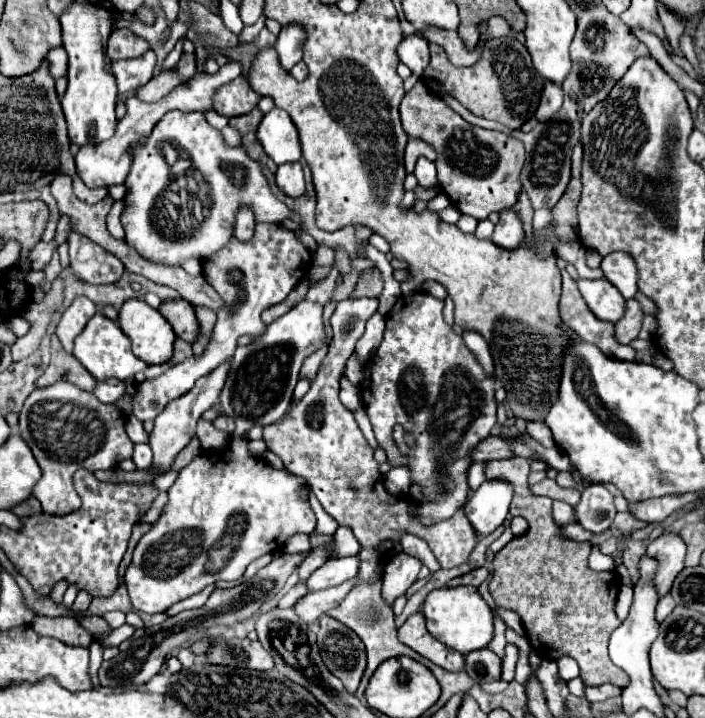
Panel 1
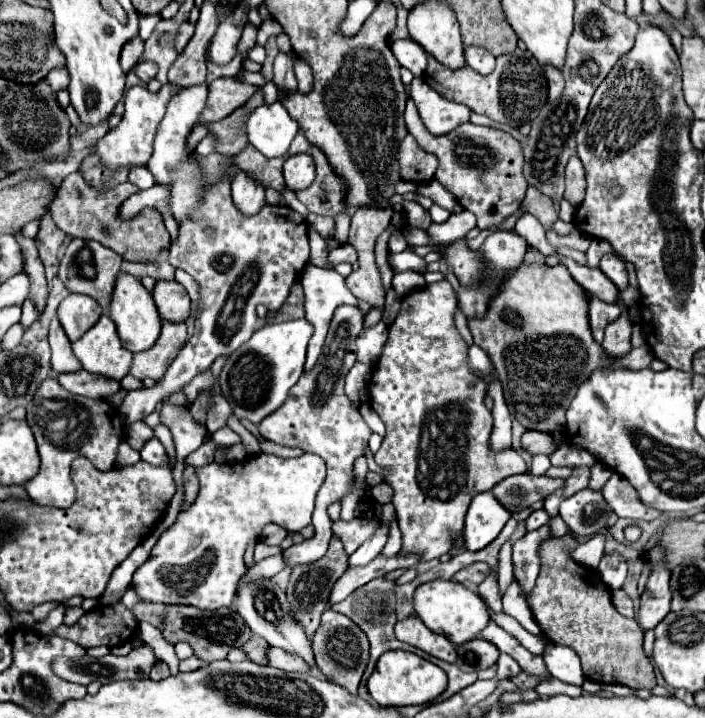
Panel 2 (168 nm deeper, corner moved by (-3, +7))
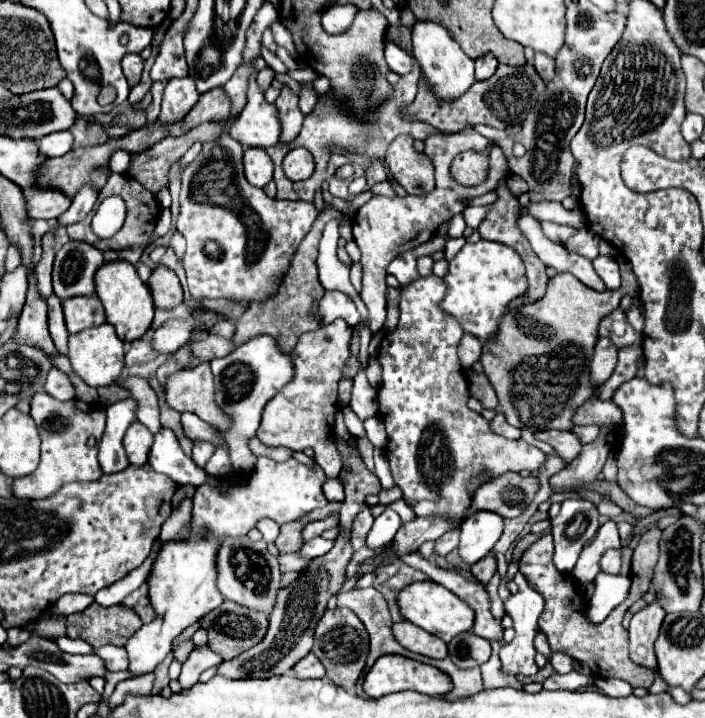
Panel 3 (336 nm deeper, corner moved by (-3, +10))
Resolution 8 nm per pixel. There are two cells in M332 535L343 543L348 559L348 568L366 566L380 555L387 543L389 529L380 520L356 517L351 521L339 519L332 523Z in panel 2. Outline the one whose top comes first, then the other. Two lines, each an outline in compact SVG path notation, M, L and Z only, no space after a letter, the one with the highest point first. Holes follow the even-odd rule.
M356 517L351 521L339 519L332 523L332 535L337 536L343 543L347 555L353 554L365 540L373 537L380 525L380 520Z
M378 525L373 537L365 540L353 554L349 555L348 568L356 568L369 564L369 561L380 555L389 536L389 529L384 525Z

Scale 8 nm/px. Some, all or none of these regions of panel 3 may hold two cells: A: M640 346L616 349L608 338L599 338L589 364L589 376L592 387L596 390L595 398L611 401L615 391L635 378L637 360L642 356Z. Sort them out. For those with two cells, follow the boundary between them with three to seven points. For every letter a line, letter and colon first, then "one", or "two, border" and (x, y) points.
A: two, border (619, 350), (617, 352), (616, 365), (608, 379), (595, 389)

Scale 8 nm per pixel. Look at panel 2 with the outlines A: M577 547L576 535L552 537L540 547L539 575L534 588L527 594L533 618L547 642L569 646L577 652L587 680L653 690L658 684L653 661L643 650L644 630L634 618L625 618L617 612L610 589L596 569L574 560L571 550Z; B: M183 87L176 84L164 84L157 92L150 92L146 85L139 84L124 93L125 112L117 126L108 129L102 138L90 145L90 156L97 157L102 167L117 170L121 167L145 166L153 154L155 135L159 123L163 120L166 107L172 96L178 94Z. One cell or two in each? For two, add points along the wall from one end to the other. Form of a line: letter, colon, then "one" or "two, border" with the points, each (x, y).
A: one
B: one

